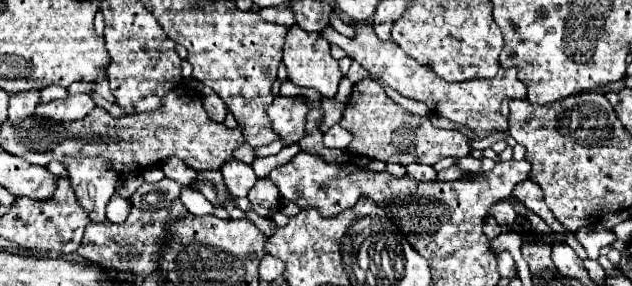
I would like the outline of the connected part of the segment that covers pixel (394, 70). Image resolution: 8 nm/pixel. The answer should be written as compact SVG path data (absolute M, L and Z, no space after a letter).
M371 25L357 27L357 35L355 35L353 41L339 35L333 27L327 27L321 35L329 43L339 45L345 53L349 53L355 61L359 61L369 73L383 79L389 87L393 87L401 95L405 95L409 99L415 99L415 101L423 101L433 113L439 113L439 115L443 115L454 123L468 124L479 139L483 139L495 127L507 131L507 119L501 117L501 113L499 113L499 107L501 107L503 99L511 99L515 95L519 99L527 97L527 87L517 79L517 69L515 67L513 69L499 69L499 73L493 79L465 81L465 83L451 85L451 83L439 79L433 71L429 71L429 67L423 67L423 65L415 63L415 59L405 55L401 51L401 47L397 47L397 43L377 39Z

